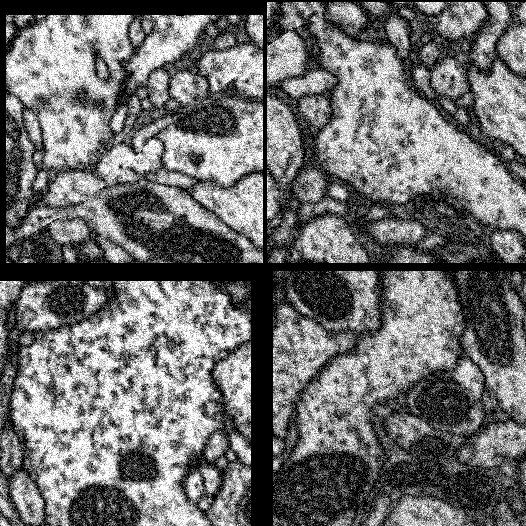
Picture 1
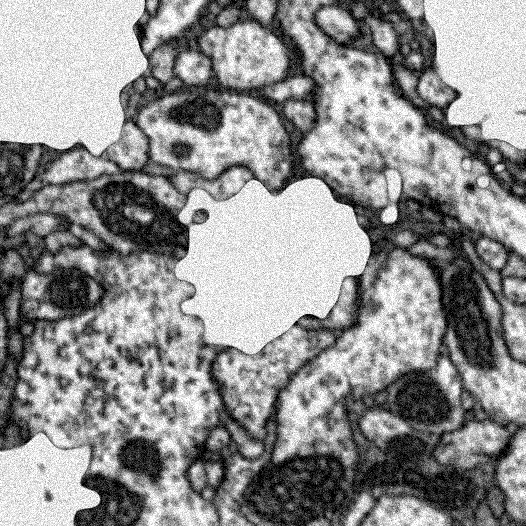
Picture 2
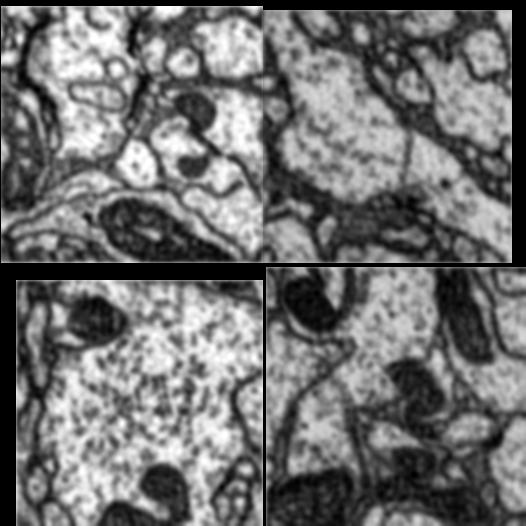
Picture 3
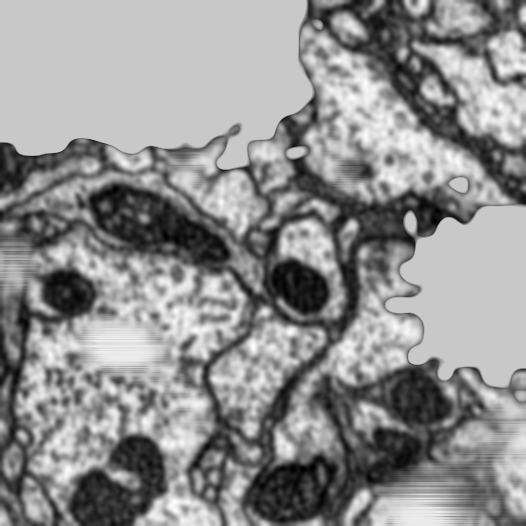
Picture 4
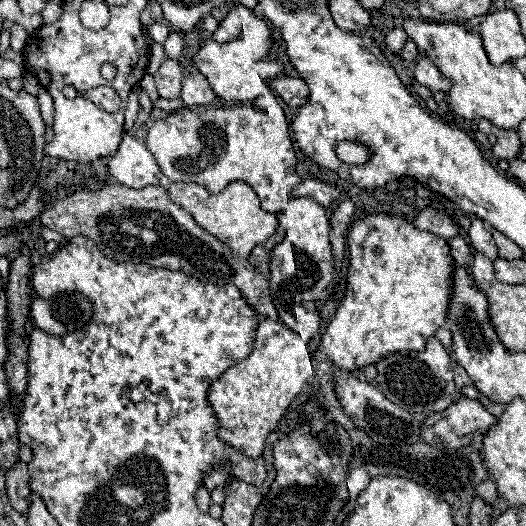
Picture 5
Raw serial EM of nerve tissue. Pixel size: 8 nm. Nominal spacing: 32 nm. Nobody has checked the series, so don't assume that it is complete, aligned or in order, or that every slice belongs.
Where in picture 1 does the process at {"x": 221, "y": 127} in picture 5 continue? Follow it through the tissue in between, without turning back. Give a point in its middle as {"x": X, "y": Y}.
{"x": 220, "y": 141}

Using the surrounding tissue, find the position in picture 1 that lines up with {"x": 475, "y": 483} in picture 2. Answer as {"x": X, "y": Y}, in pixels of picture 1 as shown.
{"x": 495, "y": 483}

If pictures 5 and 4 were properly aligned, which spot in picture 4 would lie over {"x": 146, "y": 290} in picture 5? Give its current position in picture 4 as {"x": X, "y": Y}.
{"x": 141, "y": 273}

